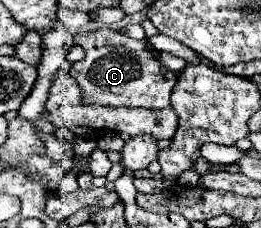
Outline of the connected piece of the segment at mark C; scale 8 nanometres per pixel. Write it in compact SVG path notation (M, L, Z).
M101 26L91 32L77 32L75 44L85 50L85 58L71 64L71 76L85 94L85 102L127 106L127 108L167 108L177 74L161 66L155 48L143 40L131 40L121 32Z

